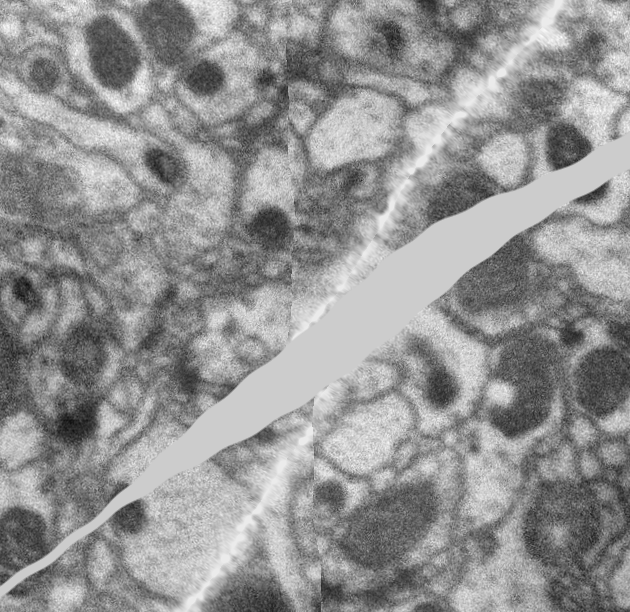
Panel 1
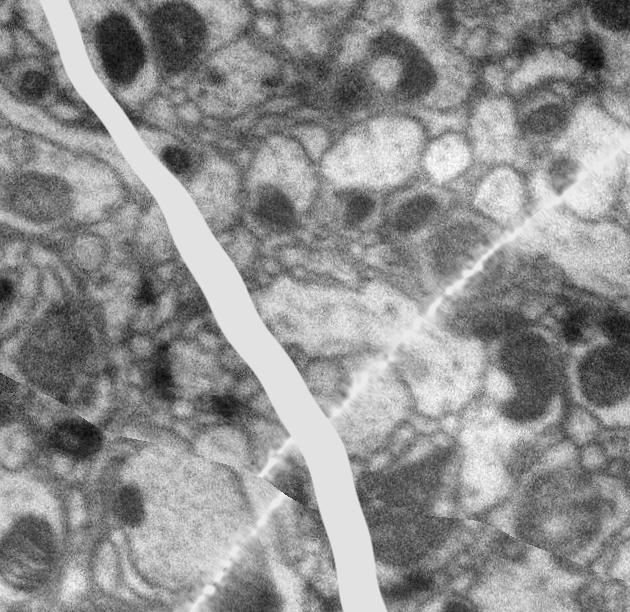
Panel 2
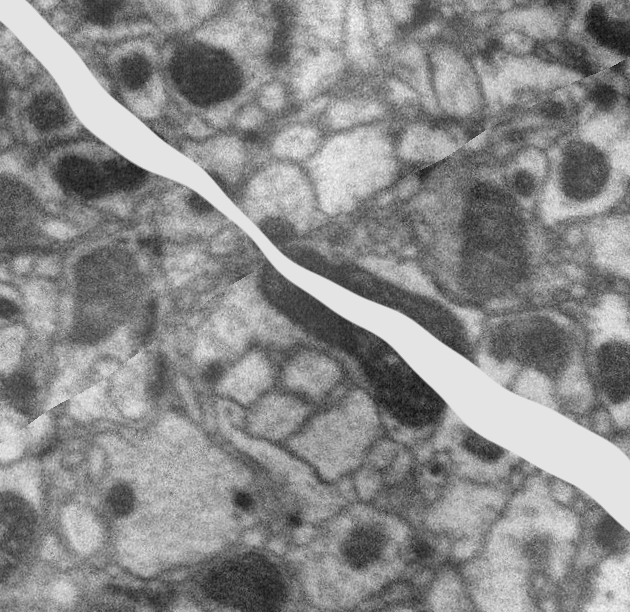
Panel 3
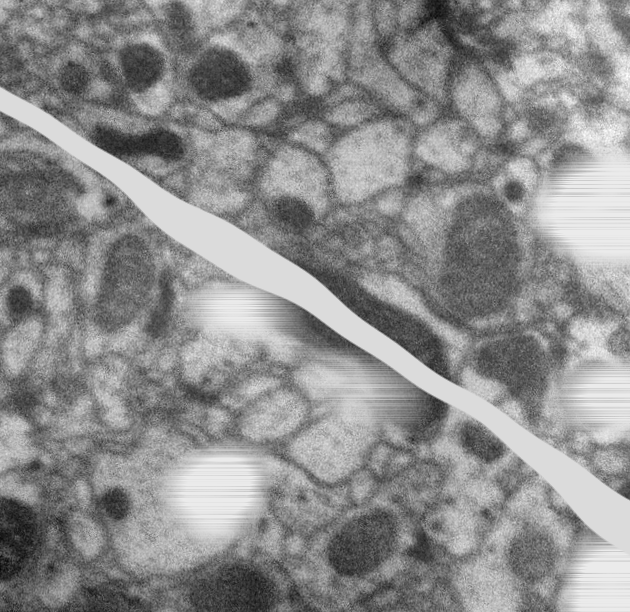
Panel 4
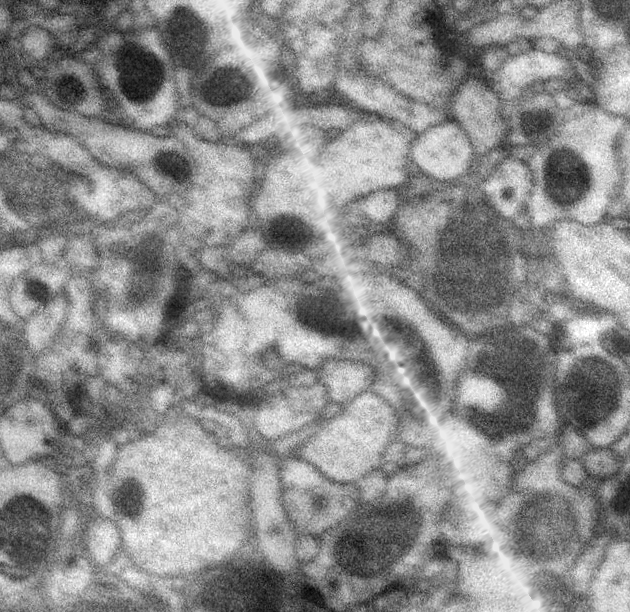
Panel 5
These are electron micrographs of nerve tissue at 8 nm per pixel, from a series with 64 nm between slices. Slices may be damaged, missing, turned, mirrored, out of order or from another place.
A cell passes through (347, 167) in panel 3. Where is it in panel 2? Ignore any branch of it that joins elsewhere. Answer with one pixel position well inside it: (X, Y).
(386, 153)

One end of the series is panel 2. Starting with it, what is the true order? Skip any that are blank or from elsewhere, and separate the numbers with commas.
2, 1, 5, 4, 3

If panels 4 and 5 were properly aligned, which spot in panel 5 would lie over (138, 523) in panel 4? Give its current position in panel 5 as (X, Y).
(149, 519)

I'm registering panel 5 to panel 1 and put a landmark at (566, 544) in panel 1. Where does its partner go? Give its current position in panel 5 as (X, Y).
(552, 545)

